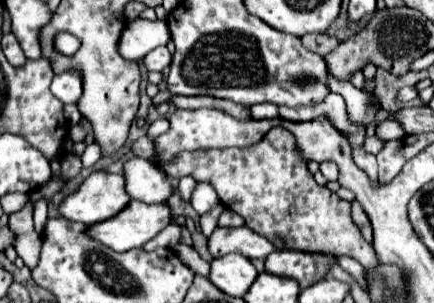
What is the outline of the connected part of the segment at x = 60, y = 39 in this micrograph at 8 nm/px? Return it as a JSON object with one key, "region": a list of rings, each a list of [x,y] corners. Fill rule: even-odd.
{"region":[[[57,33],[57,35],[53,37],[53,47],[55,47],[57,51],[65,53],[65,55],[71,55],[71,53],[75,53],[75,51],[79,49],[79,39],[75,39],[75,37],[69,35],[69,33]]]}

